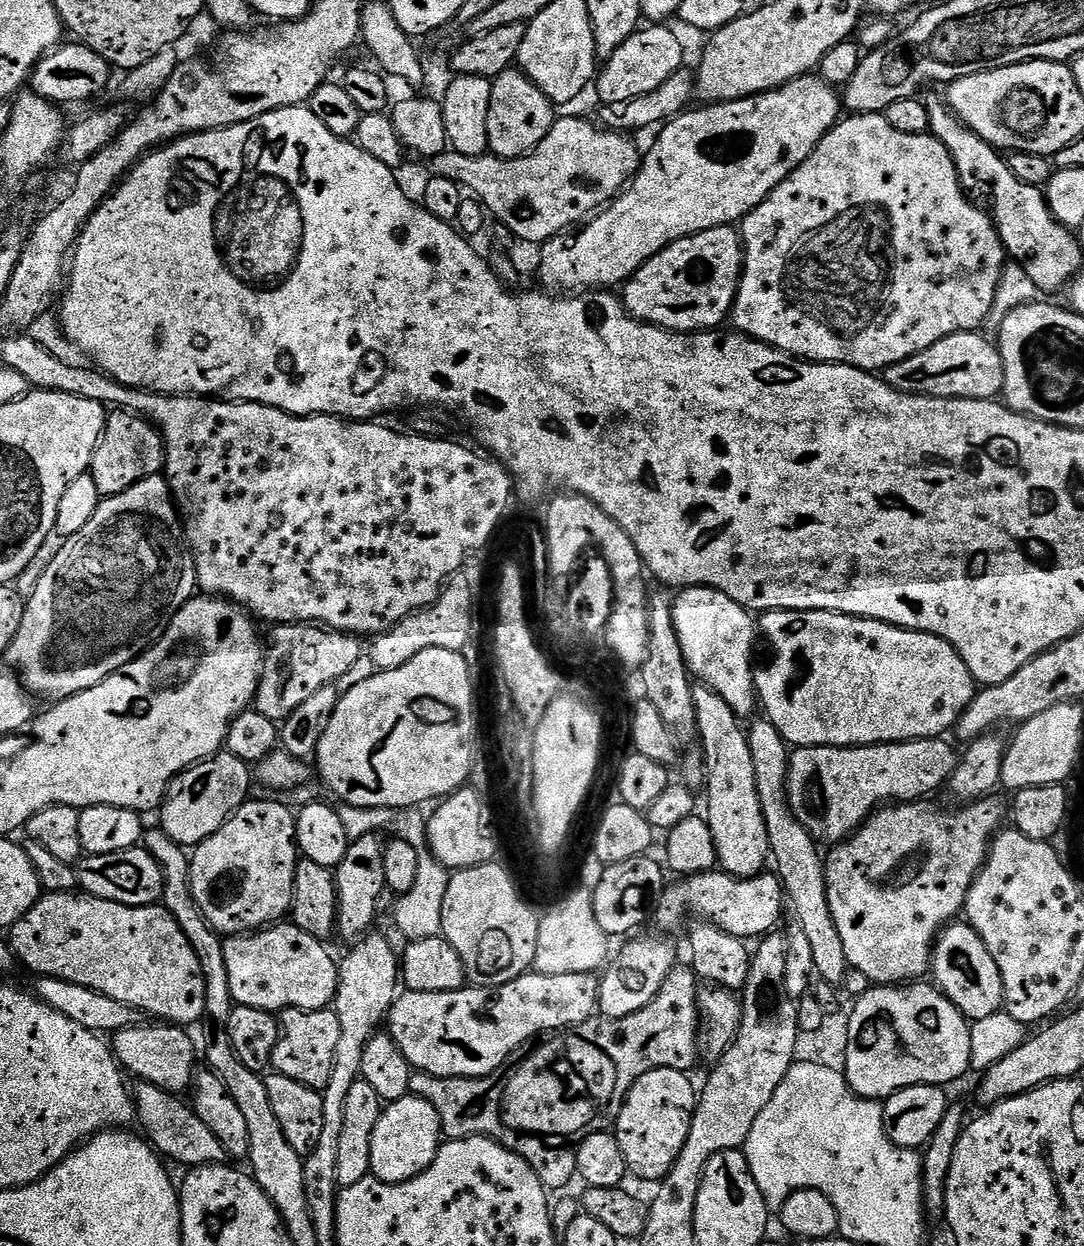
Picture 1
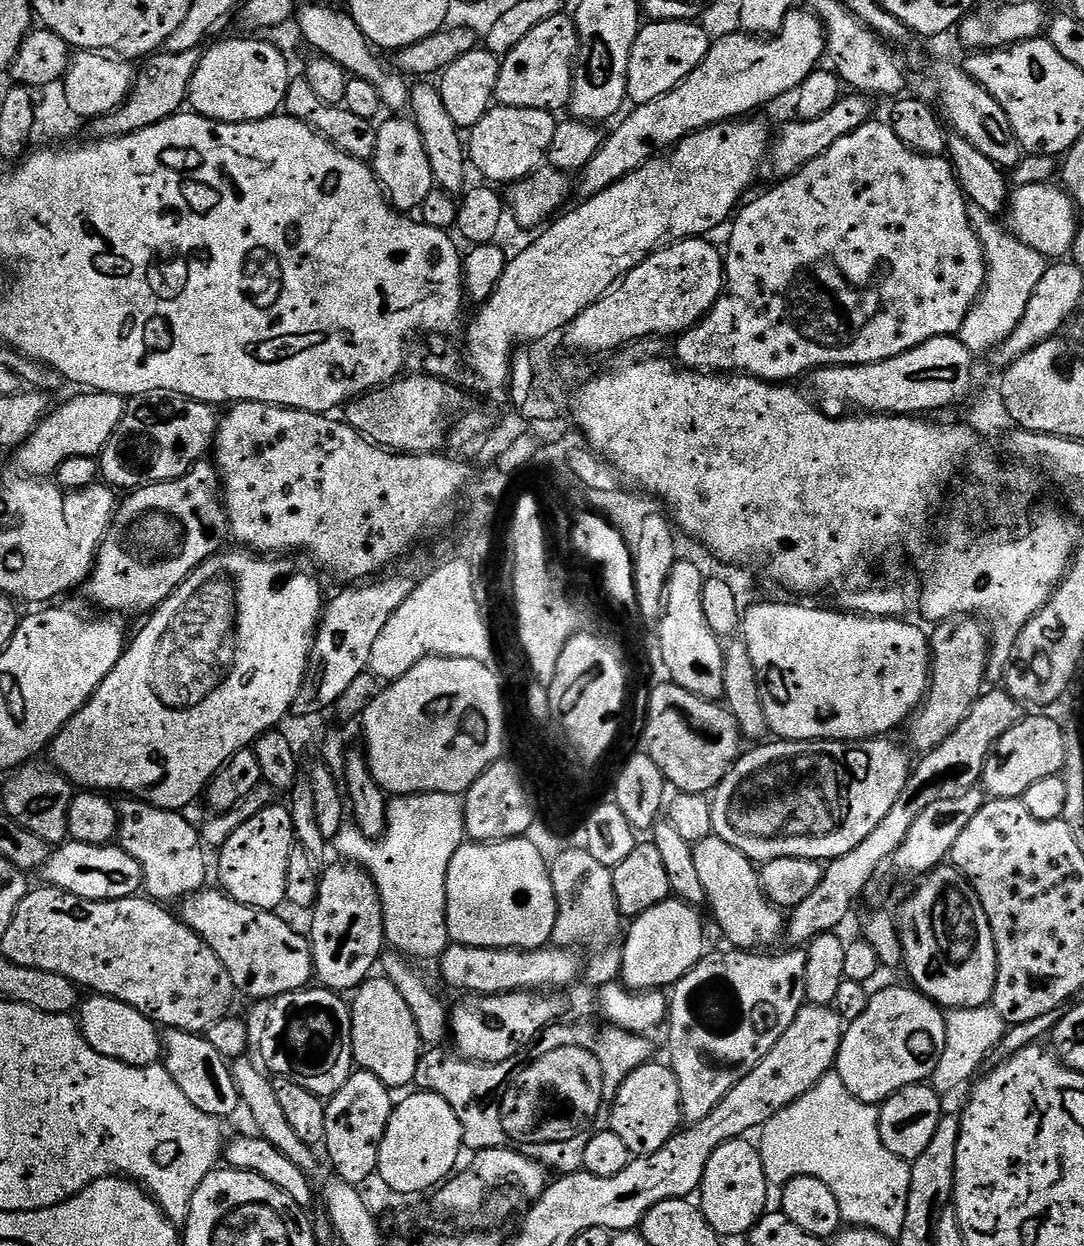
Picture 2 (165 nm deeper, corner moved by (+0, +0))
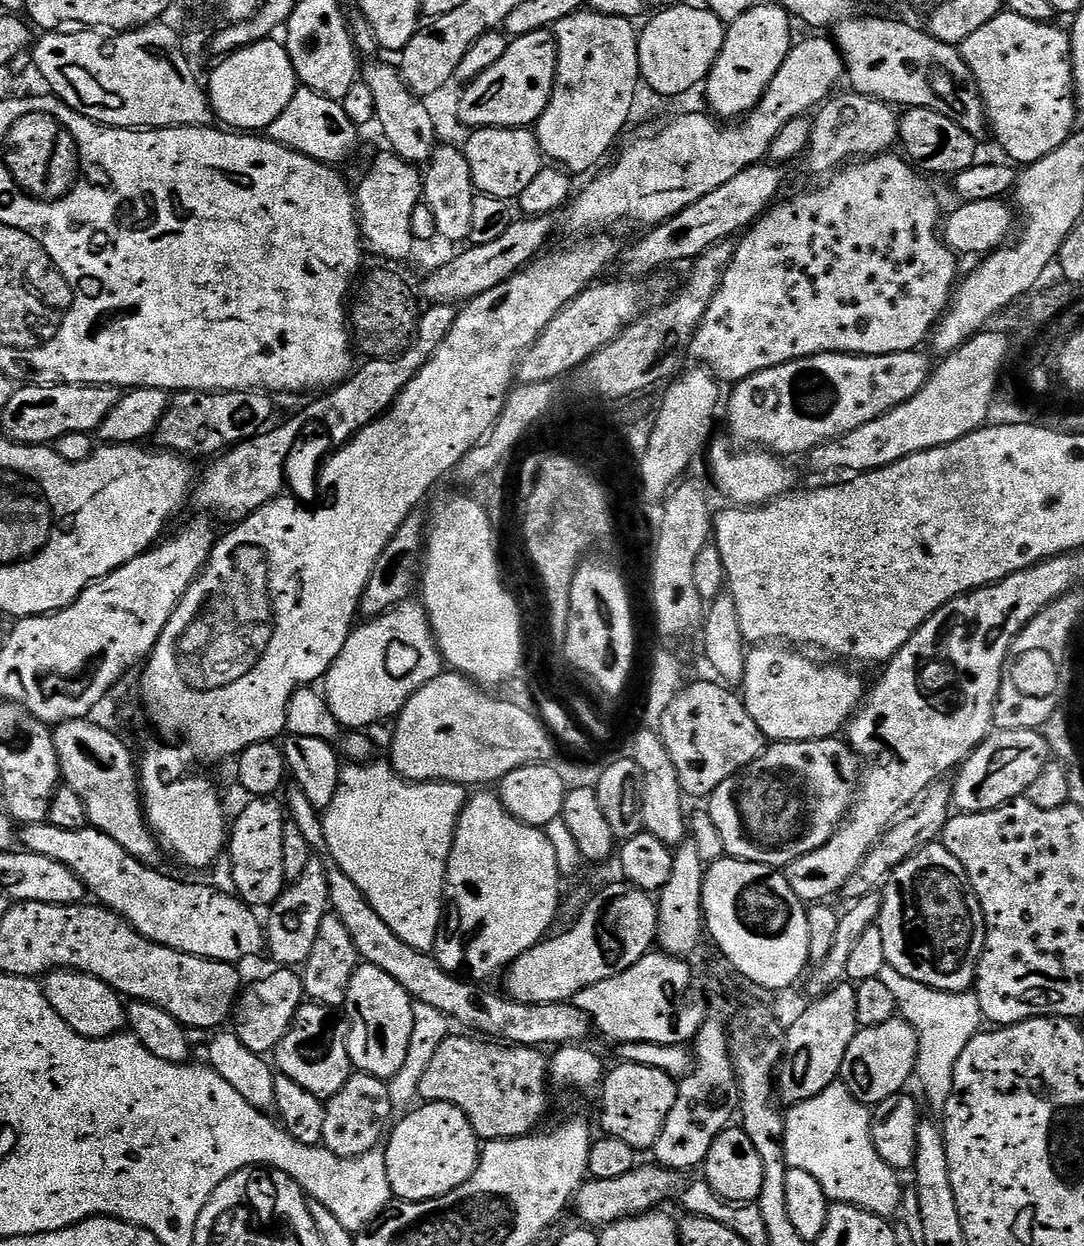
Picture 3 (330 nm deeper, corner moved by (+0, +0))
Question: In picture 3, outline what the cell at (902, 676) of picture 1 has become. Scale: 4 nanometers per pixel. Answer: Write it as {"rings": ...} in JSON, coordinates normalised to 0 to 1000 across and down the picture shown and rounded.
{"rings":[[[697,518],[688,528],[688,538],[685,550],[686,568],[699,579],[703,589],[712,596],[728,594],[762,594],[772,590],[793,567],[798,558],[799,549],[779,536],[759,536],[741,526],[741,522],[727,518]]]}

